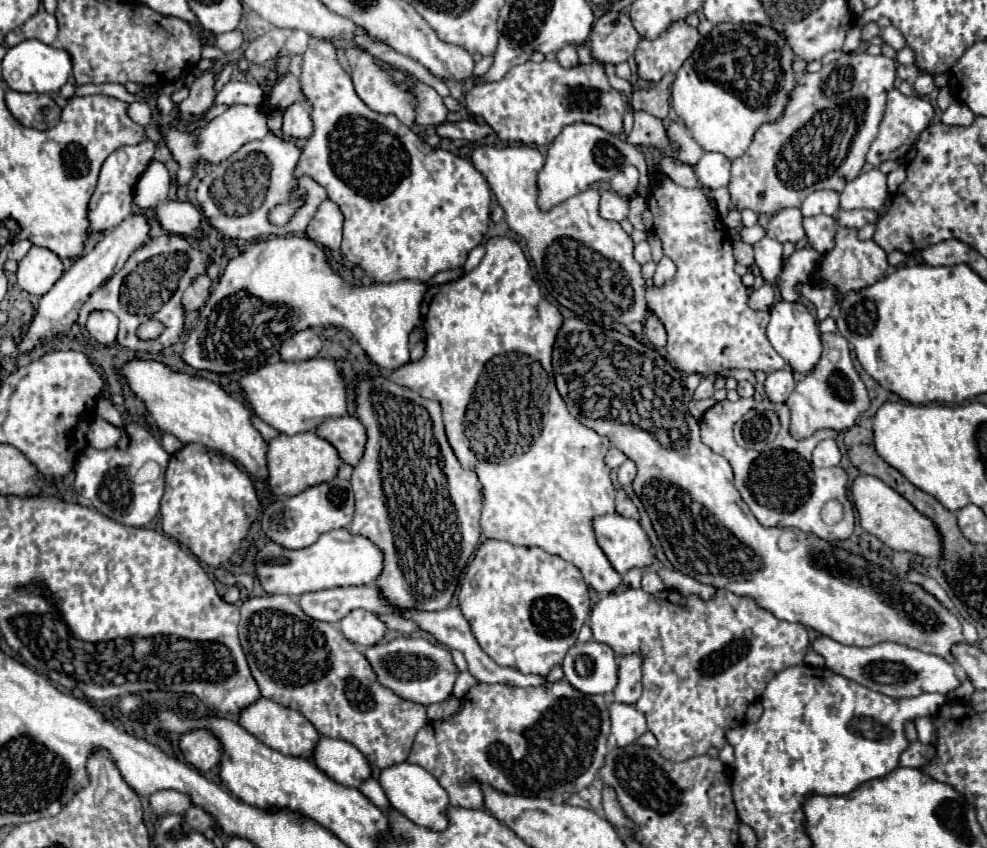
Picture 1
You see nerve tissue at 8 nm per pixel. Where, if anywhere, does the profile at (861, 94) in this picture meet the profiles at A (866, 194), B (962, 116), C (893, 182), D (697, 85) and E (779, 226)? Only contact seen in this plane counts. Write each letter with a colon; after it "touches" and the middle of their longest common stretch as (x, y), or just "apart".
A: touches (852, 179)
B: apart
C: apart
D: touches (768, 121)
E: touches (782, 209)

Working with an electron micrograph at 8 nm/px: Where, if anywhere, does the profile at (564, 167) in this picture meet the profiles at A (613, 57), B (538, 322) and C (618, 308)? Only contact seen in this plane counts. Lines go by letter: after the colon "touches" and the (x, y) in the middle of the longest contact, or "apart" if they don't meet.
A: apart
B: apart
C: touches (563, 200)

